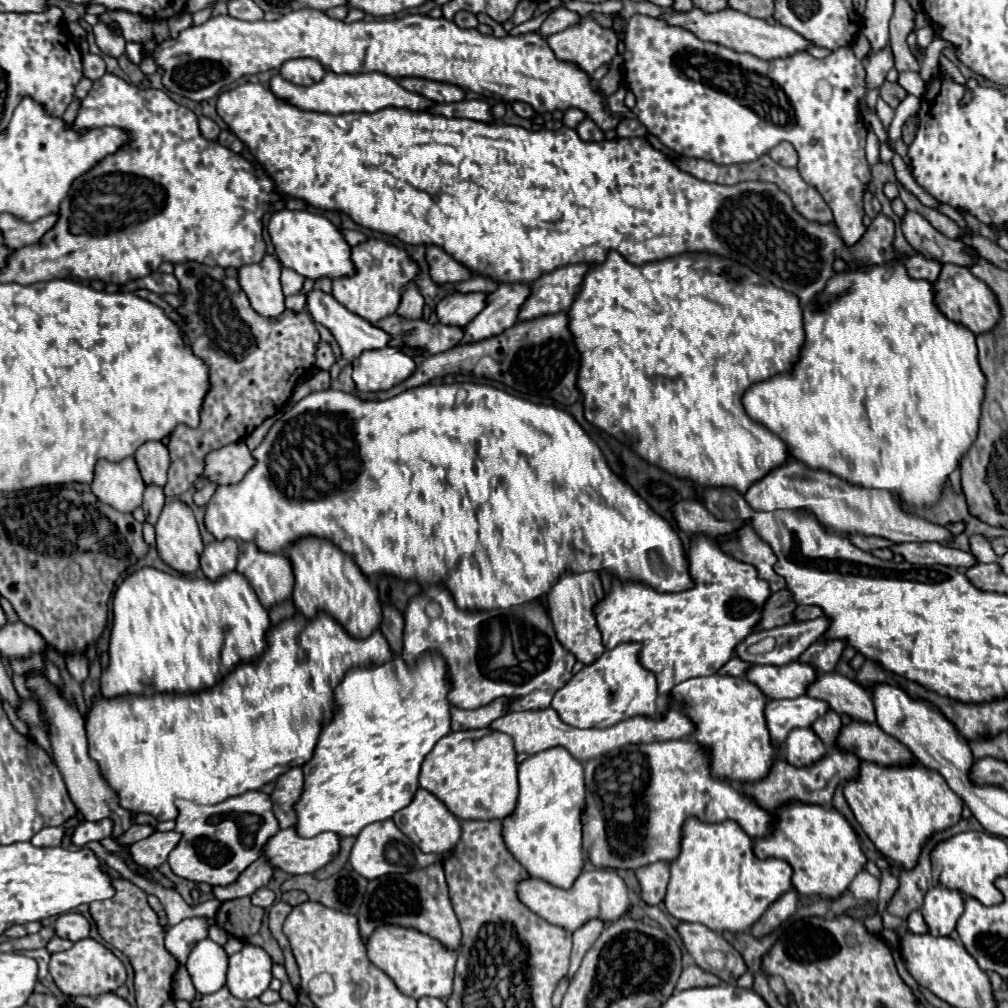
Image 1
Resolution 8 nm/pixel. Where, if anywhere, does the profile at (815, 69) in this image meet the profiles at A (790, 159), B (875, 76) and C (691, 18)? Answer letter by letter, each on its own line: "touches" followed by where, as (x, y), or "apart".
A: touches (793, 147)
B: touches (864, 76)
C: touches (725, 46)

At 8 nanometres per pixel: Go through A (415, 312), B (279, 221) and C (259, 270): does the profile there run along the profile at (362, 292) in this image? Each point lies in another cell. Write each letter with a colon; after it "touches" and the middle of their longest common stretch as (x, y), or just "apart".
A: touches (400, 295)
B: touches (351, 263)
C: apart

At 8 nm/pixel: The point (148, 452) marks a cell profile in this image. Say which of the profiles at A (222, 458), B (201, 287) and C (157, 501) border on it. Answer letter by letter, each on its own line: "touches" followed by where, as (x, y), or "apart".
A: apart
B: touches (168, 465)
C: touches (155, 483)

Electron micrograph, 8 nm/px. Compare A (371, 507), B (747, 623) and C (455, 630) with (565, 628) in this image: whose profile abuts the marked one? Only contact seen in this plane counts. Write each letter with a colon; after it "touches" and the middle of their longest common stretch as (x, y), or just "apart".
A: touches (568, 571)
B: touches (596, 623)
C: touches (557, 637)

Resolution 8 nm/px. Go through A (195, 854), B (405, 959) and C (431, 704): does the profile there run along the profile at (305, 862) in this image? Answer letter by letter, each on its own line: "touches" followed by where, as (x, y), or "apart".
A: touches (266, 841)
B: apart
C: touches (317, 834)

